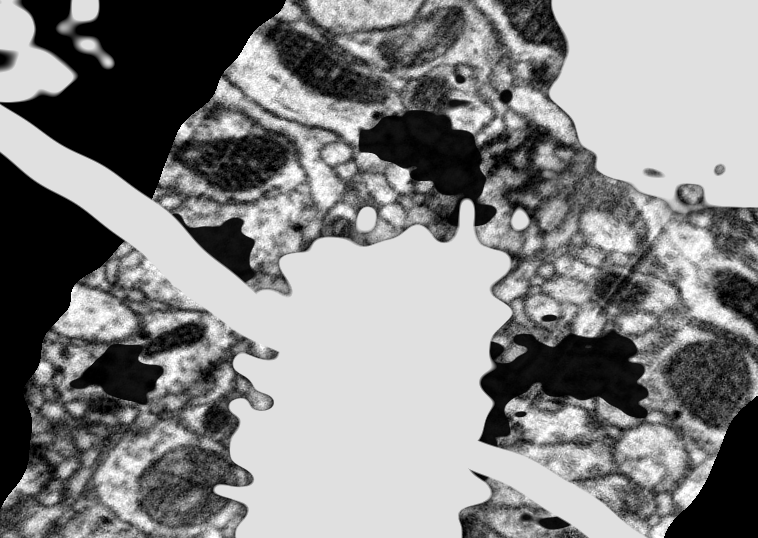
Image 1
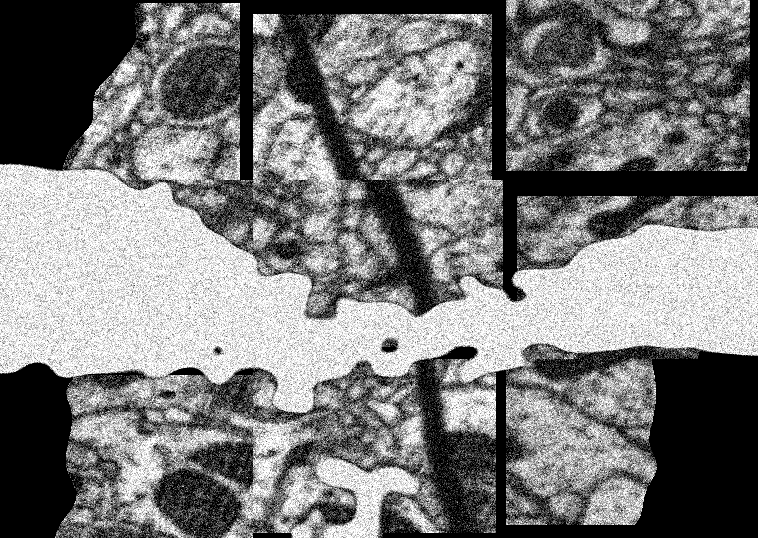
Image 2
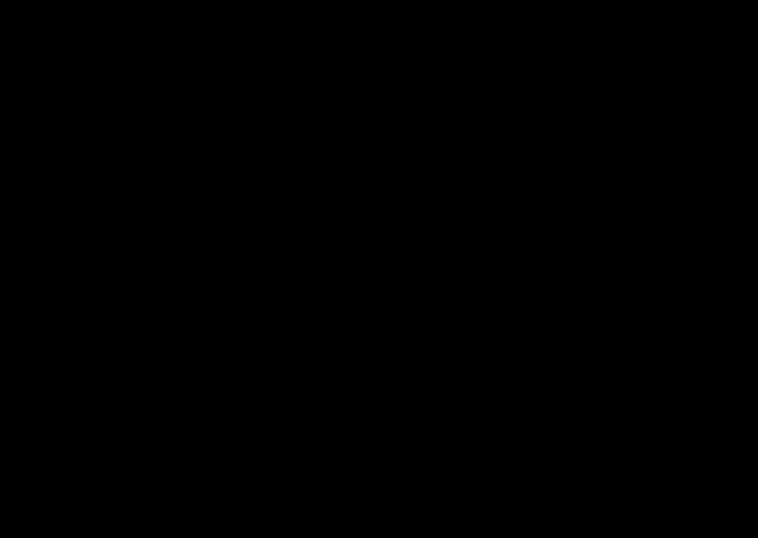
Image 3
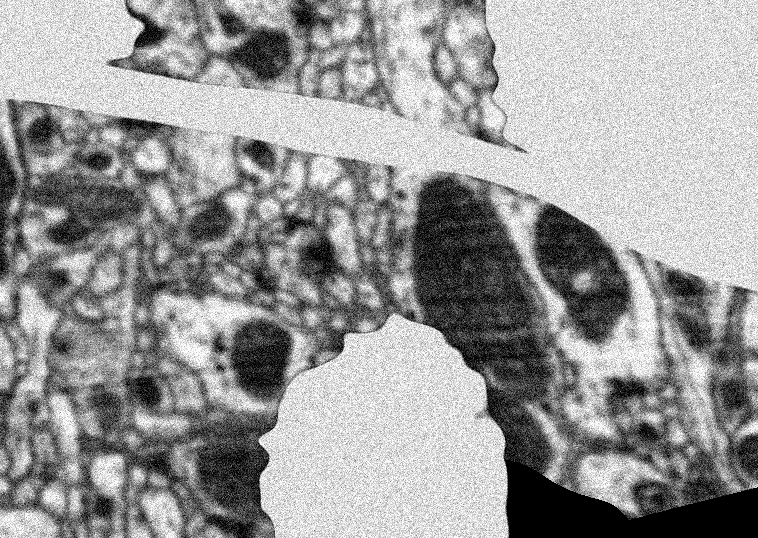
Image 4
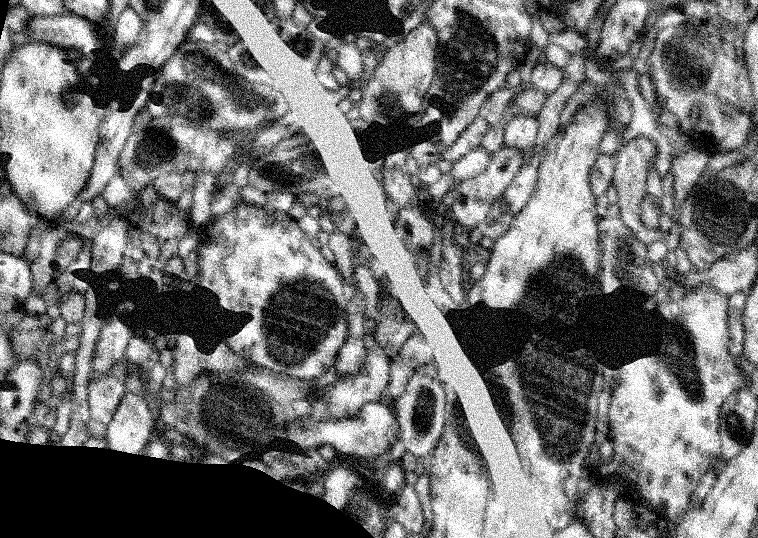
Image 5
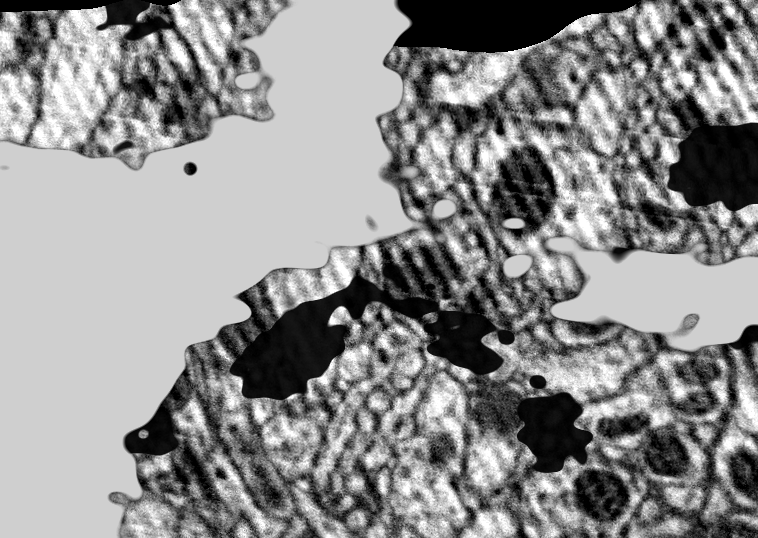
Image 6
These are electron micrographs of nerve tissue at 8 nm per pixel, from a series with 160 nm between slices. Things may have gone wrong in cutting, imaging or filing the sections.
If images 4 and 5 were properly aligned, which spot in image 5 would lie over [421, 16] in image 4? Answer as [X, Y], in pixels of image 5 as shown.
[615, 112]

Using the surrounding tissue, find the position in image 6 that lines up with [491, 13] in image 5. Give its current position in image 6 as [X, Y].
[437, 508]

